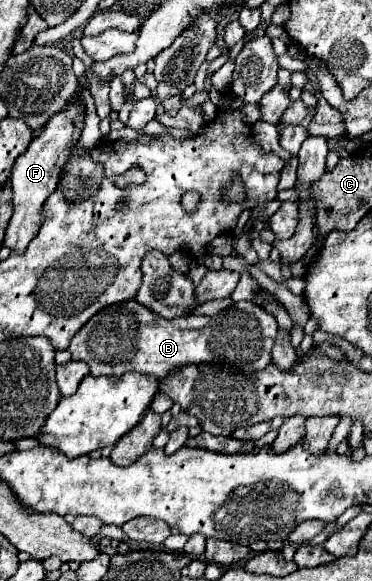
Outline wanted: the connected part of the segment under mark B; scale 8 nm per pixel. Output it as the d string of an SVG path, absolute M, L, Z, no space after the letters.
M124 301L106 307L104 311L98 311L92 319L88 319L88 323L74 335L68 349L72 351L72 359L80 359L88 363L92 375L120 377L126 371L136 371L136 373L154 375L158 381L164 381L172 371L186 365L200 365L200 363L228 363L238 367L240 371L260 371L268 363L272 363L270 351L276 335L278 335L276 319L250 301L238 301L214 317L190 315L190 317L176 317L176 319L164 319L136 301Z

